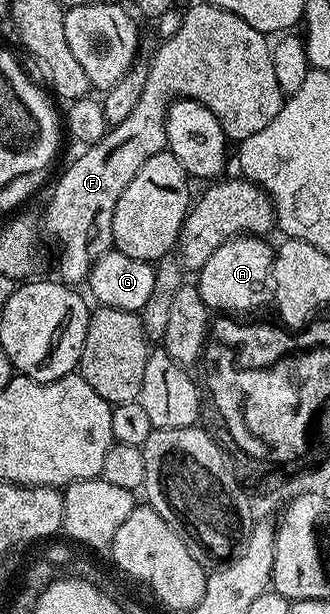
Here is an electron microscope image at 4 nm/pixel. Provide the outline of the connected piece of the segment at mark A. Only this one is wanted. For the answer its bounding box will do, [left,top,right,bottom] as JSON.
[198,235,274,315]

